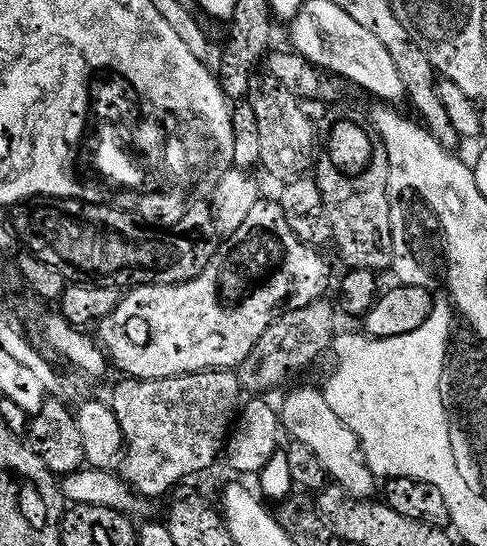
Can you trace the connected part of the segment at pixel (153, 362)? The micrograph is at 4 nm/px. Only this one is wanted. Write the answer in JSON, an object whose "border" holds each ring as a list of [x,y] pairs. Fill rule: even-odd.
{"border":[[[258,199],[254,207],[234,232],[227,234],[224,242],[206,263],[197,277],[173,285],[138,285],[129,288],[119,298],[116,306],[95,322],[95,340],[105,358],[126,377],[154,379],[177,377],[183,373],[197,373],[203,369],[232,369],[240,365],[246,355],[252,353],[254,343],[266,331],[266,327],[283,313],[285,308],[306,307],[317,300],[328,285],[328,265],[323,252],[300,241],[290,231],[286,215],[279,200]]]}

